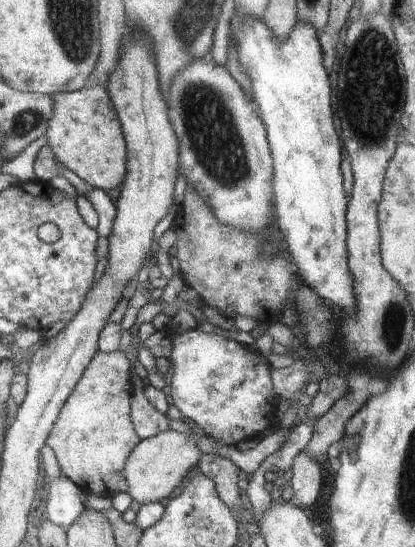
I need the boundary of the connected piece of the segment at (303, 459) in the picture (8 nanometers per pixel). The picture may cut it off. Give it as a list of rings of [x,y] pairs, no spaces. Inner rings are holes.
[[[305,451],[292,460],[292,465],[287,469],[292,471],[291,486],[295,492],[294,502],[299,502],[301,507],[309,507],[317,500],[321,488],[321,462],[317,462]]]

